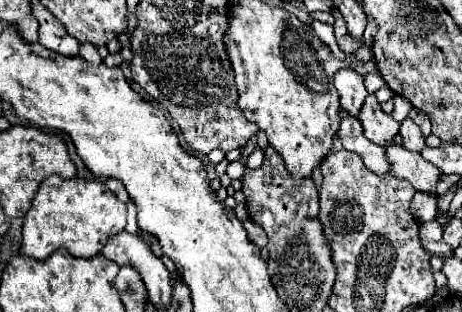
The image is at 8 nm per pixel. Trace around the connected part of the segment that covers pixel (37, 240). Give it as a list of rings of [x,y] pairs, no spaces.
[[[58,176],[46,178],[42,182],[40,190],[36,192],[36,198],[32,200],[32,208],[24,218],[24,228],[22,228],[22,254],[34,258],[34,260],[46,260],[50,258],[56,250],[64,248],[72,256],[80,258],[94,258],[102,254],[104,244],[112,238],[118,236],[126,226],[126,204],[122,204],[106,186],[104,182],[92,182],[92,180],[82,180],[82,178],[72,178],[72,180],[62,180]]]

